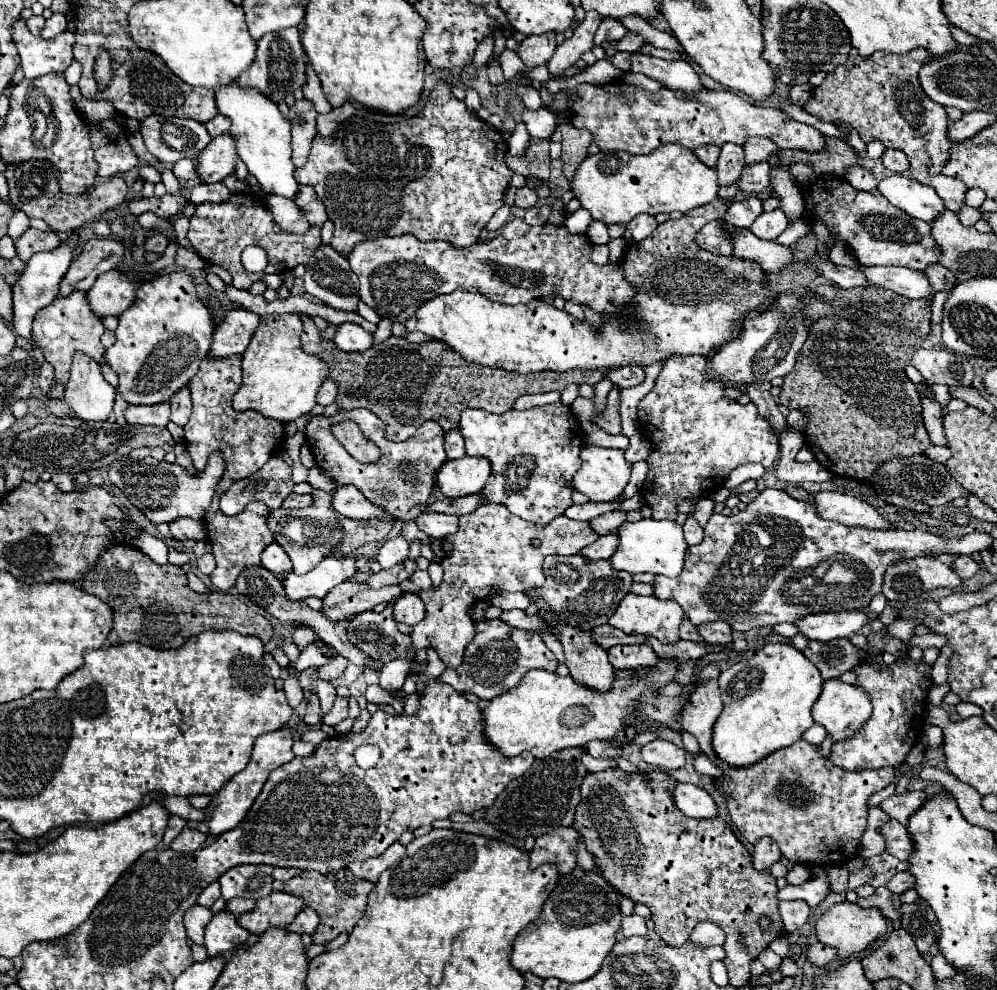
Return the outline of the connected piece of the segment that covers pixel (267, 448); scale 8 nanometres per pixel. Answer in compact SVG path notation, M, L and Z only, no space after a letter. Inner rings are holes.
M227 356L223 360L205 358L199 366L199 372L189 382L191 400L193 400L193 414L185 424L185 448L201 472L207 466L211 452L219 450L225 458L225 472L221 482L215 488L215 498L221 498L229 490L229 486L237 480L249 478L257 472L283 444L285 432L283 424L277 420L267 420L257 412L235 412L231 408L231 398L241 386L241 356Z

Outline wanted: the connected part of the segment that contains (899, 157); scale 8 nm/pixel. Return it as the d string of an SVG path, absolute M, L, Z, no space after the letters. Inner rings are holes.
M885 150L883 156L881 156L881 160L883 160L885 168L889 168L891 172L901 174L901 172L909 170L909 160L907 160L907 156L905 156L903 152L899 152L899 150Z

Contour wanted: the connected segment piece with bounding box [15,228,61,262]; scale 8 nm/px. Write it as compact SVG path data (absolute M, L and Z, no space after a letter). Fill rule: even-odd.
M29 228L27 232L23 232L17 238L17 242L15 242L17 256L23 262L27 262L35 252L43 252L43 250L47 252L51 248L57 248L59 244L61 244L61 240L59 240L59 236L53 230L41 232L41 230L33 230L33 228Z

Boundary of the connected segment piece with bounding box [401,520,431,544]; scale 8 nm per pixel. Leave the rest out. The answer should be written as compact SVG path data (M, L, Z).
M409 520L405 526L403 526L403 532L401 532L401 536L411 544L411 542L421 542L421 544L429 544L431 540L427 538L427 534L423 534L419 528L417 528L417 524L413 522L413 520Z

